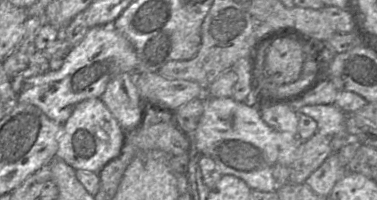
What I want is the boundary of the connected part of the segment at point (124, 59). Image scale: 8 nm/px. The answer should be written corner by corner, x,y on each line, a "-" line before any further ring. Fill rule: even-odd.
114,25
96,26
68,53
60,69
27,78
18,100
38,107
48,118
63,125
80,102
101,98
111,79
121,73
136,73
137,65
135,50

